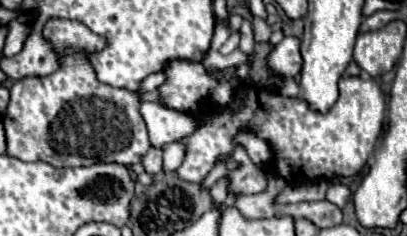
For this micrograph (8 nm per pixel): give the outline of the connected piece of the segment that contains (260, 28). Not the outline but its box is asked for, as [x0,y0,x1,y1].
[253,18,275,42]

